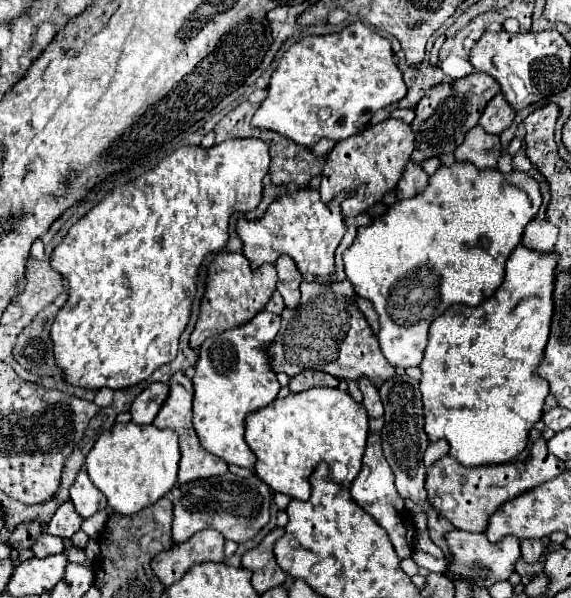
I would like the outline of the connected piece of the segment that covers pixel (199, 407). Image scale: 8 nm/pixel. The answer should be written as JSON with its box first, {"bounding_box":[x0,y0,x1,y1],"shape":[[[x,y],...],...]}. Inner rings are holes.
{"bounding_box":[192,311,280,469],"shape":[[[260,311],[248,323],[230,329],[226,333],[208,337],[198,349],[196,373],[194,373],[194,401],[192,423],[202,447],[226,463],[252,469],[254,453],[244,441],[244,419],[250,411],[270,405],[280,389],[276,373],[270,371],[264,347],[276,337],[280,329],[280,317],[268,311]]]}

